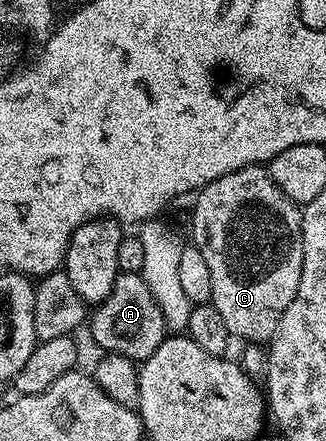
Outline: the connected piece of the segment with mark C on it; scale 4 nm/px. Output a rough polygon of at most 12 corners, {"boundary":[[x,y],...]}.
{"boundary":[[262,164],[197,191],[192,245],[231,339],[300,288],[302,210]]}

